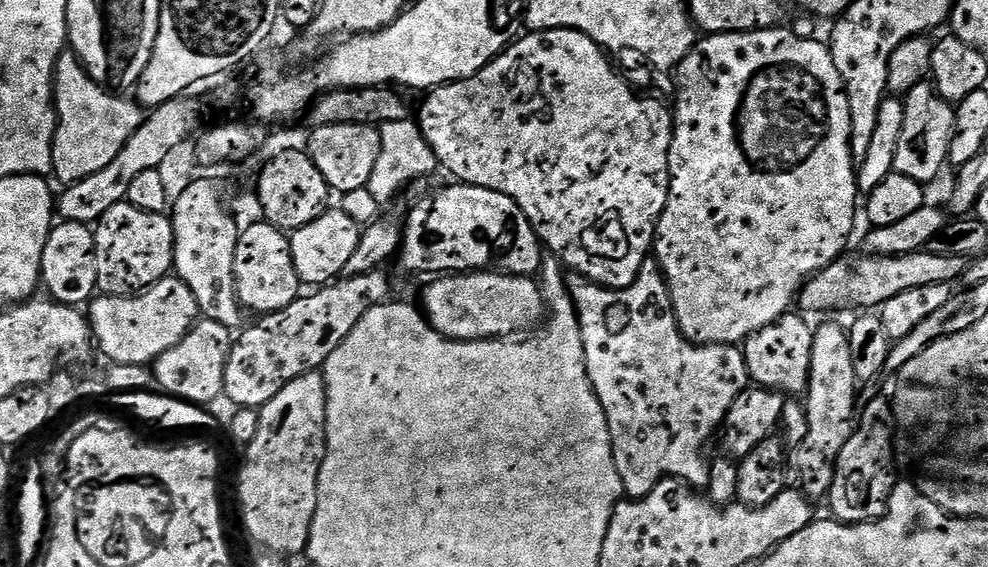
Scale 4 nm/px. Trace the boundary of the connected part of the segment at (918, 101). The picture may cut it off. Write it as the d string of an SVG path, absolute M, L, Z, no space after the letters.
M931 83L914 86L903 97L904 125L898 137L898 154L894 158L894 169L914 182L928 186L948 164L948 151L956 129L956 110L949 101L940 97Z

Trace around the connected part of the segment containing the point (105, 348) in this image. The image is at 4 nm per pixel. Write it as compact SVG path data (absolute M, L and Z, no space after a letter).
M169 274L134 296L97 295L87 305L88 326L98 352L112 364L151 365L170 346L178 346L196 325L200 307L186 282Z

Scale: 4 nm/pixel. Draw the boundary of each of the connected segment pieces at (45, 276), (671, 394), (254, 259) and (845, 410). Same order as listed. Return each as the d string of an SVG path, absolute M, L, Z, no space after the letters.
M73 220L57 223L46 238L46 250L42 250L40 279L43 287L48 287L47 295L57 304L87 305L98 292L95 231L89 225Z
M655 258L645 260L642 270L638 270L634 282L625 288L603 288L600 284L595 284L593 280L587 280L586 277L575 274L567 277L566 287L576 307L576 321L579 322L582 330L582 346L586 350L586 374L590 378L590 386L594 386L594 394L598 394L598 402L602 402L602 410L606 414L606 422L610 426L614 466L618 466L618 478L622 478L625 493L633 500L641 500L643 496L650 494L650 490L654 490L654 486L658 486L660 480L669 478L682 480L696 490L707 489L710 460L709 457L704 457L704 447L707 446L708 439L715 432L717 435L730 406L734 406L734 398L738 398L738 394L742 394L750 384L743 351L730 344L691 344L681 334L676 311L672 305L672 295L668 289L668 280L664 277L659 260Z
M259 223L250 225L248 229L245 227L238 238L234 254L234 282L241 305L249 313L267 314L290 306L290 302L301 295L302 285L294 270L289 233L270 223Z
M824 324L812 333L814 346L810 354L808 391L802 403L808 419L808 433L799 446L791 449L790 468L800 479L799 491L813 502L823 501L834 482L836 459L842 454L842 446L850 442L854 421L858 416L854 361L850 359L850 342L847 331L836 324Z

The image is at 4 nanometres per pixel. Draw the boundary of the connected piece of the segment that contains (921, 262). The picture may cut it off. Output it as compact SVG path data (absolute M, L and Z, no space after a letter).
M927 250L902 254L901 256L861 255L861 260L841 258L826 266L817 276L812 276L804 284L798 297L798 308L801 313L832 312L835 308L860 308L856 310L876 310L880 305L890 302L894 294L902 294L906 290L929 288L935 284L951 285L952 280L959 281L969 266L969 261L962 256L943 256Z

